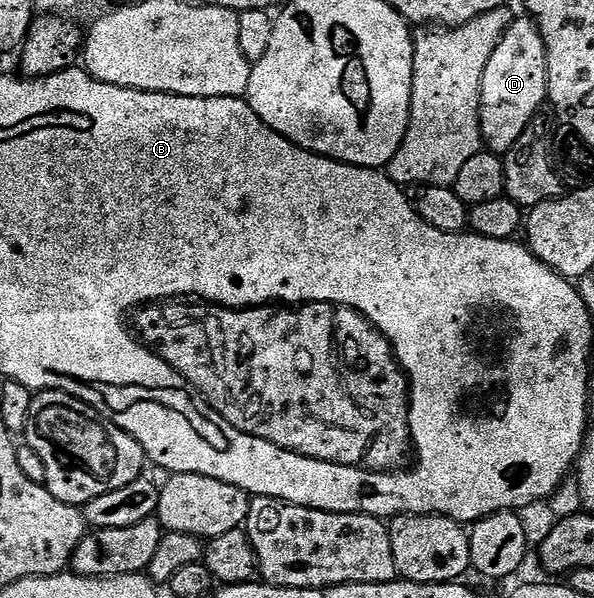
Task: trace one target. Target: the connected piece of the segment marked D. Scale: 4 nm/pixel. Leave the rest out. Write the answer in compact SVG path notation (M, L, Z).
M529 17L515 18L508 25L496 53L488 57L488 69L484 69L482 104L480 105L480 129L485 150L505 156L520 141L520 133L539 114L547 102L546 50L538 26Z

